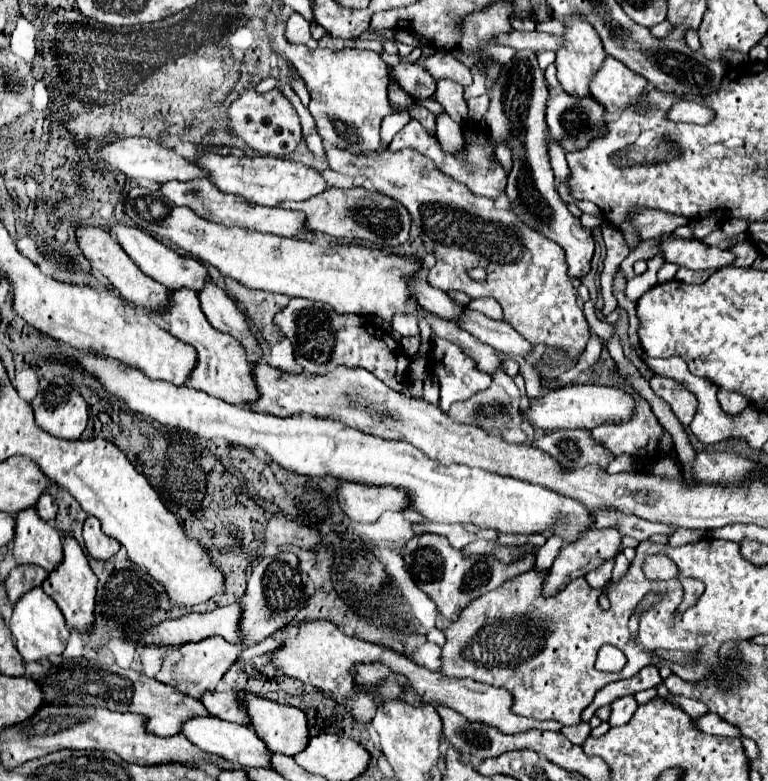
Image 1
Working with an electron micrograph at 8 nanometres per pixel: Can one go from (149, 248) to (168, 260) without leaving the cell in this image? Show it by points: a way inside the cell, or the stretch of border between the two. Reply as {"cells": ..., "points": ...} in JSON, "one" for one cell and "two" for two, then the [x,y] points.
{"cells":"one","points":[[159,252]]}

